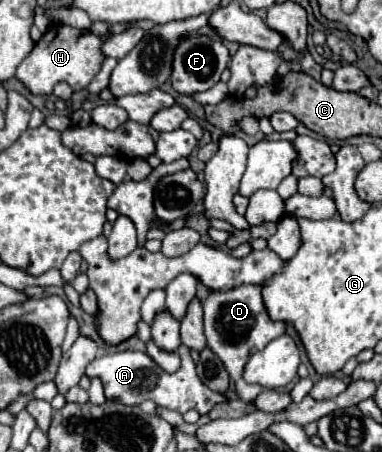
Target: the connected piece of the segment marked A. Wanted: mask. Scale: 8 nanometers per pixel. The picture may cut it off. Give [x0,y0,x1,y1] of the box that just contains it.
[85,345,227,415]

